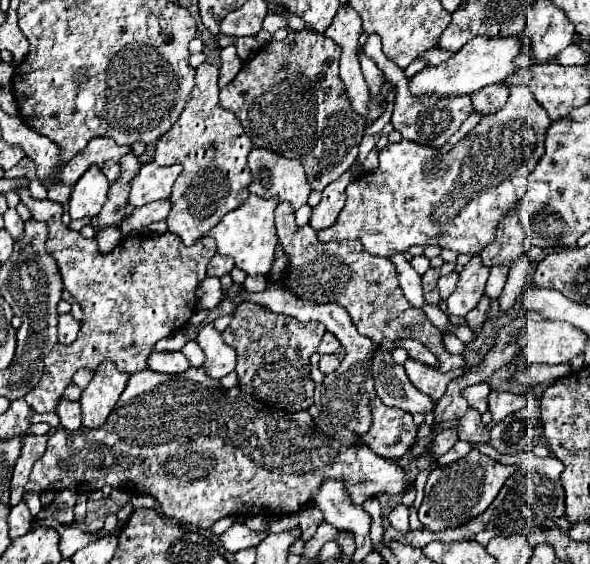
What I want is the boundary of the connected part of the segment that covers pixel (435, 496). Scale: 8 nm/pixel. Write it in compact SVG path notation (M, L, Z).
M471 450L465 458L447 466L437 466L435 470L431 470L425 484L425 498L419 506L421 524L431 532L441 532L469 522L491 506L501 486L513 472L515 466L503 466L497 460L481 454L479 450Z

